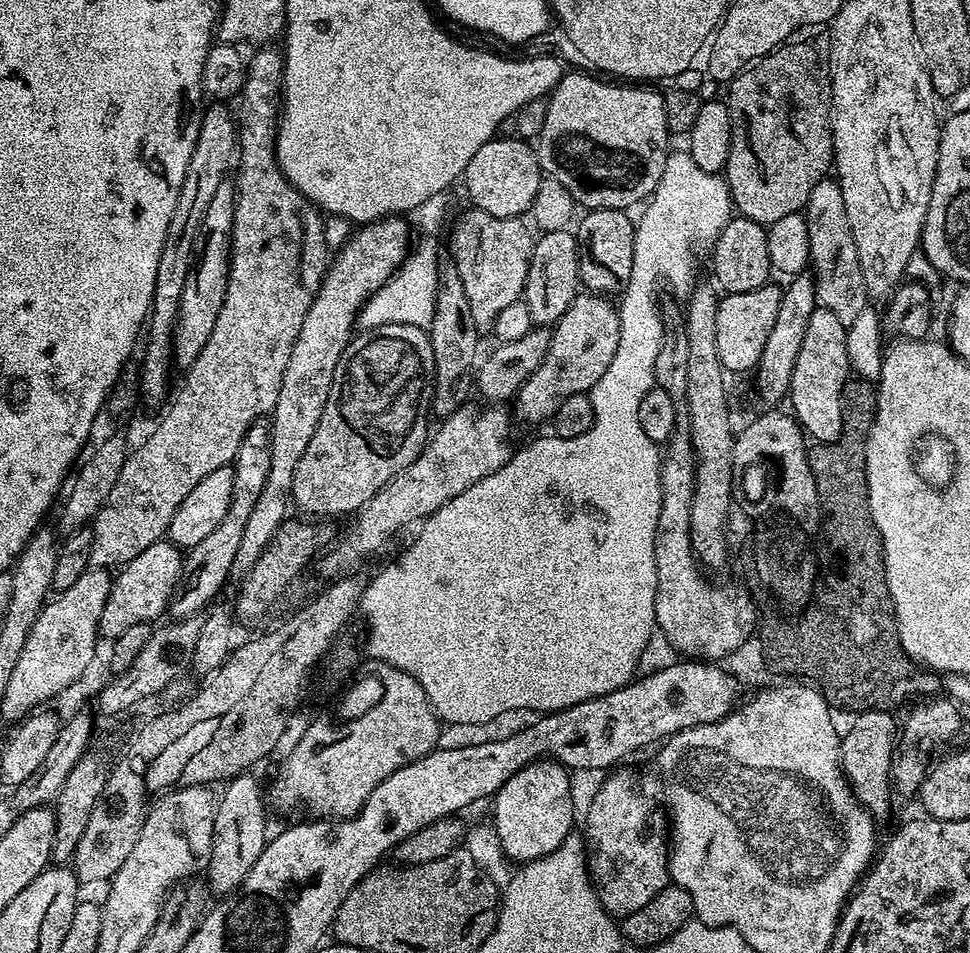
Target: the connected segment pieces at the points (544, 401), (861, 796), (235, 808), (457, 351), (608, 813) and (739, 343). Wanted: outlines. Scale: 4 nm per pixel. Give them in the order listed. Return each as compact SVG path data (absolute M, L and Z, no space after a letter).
M578 294L574 302L570 302L566 314L556 321L551 333L552 341L546 350L546 358L514 397L514 416L519 423L520 420L524 424L551 421L566 398L591 393L598 378L606 374L606 366L610 366L618 350L620 313L611 299L595 294Z
M873 710L862 712L843 733L840 742L840 766L844 777L852 787L856 799L868 809L873 817L879 818L888 812L888 790L890 794L890 765L894 759L894 749L898 744L898 720L891 711Z
M252 774L233 776L223 788L224 793L214 804L216 816L212 820L212 849L206 869L208 884L220 898L231 896L240 889L246 874L254 870L254 862L258 862L270 836L270 832L264 829L266 796L262 788L260 792L260 784Z
M450 258L441 259L438 266L438 294L430 337L436 363L430 412L433 417L443 418L469 403L468 388L470 392L470 385L474 380L474 365L478 360L476 347L482 340L482 333L474 326L474 317L470 314L470 302L466 299L462 278L458 278L458 266Z
M612 770L588 804L582 835L590 861L590 879L598 902L613 918L634 914L646 906L658 890L668 887L668 849L666 828L648 813L648 804L635 792L636 780L628 772Z
M775 283L763 284L758 290L750 290L742 294L727 293L720 300L718 306L718 358L722 362L725 373L748 372L751 373L757 367L762 358L762 349L766 346L766 338L770 338L770 330L774 326L774 318L778 318L778 306L780 305L781 289L774 286Z

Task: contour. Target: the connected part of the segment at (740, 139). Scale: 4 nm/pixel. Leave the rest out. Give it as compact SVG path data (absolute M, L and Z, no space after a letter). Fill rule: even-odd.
M816 30L813 36L801 35L799 38L789 39L787 42L769 52L767 56L757 60L755 64L744 69L739 76L735 76L727 85L728 96L726 103L730 114L730 126L732 127L732 141L730 142L730 158L726 162L723 175L730 189L730 195L739 215L750 218L754 222L765 226L778 222L778 218L786 218L786 214L800 212L805 207L810 198L810 190L818 181L825 179L829 175L834 164L832 154L832 121L830 119L830 105L832 103L832 38L827 31ZM752 179L756 184L744 184L744 180Z

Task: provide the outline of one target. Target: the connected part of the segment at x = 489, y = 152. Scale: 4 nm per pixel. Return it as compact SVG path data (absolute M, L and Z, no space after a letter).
M520 138L500 139L488 140L486 146L482 146L474 158L470 158L462 177L462 185L472 199L471 207L480 208L486 214L494 214L494 218L510 220L523 217L531 209L534 194L538 194L542 173L540 160L531 143Z

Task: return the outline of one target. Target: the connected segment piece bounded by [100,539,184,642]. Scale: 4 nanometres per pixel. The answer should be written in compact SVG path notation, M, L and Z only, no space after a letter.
M167 539L154 542L154 546L146 546L138 558L123 565L115 573L112 589L106 598L106 606L102 606L100 619L100 636L111 642L118 638L129 626L152 624L159 621L167 613L168 603L176 589L180 571L184 565L181 549Z

